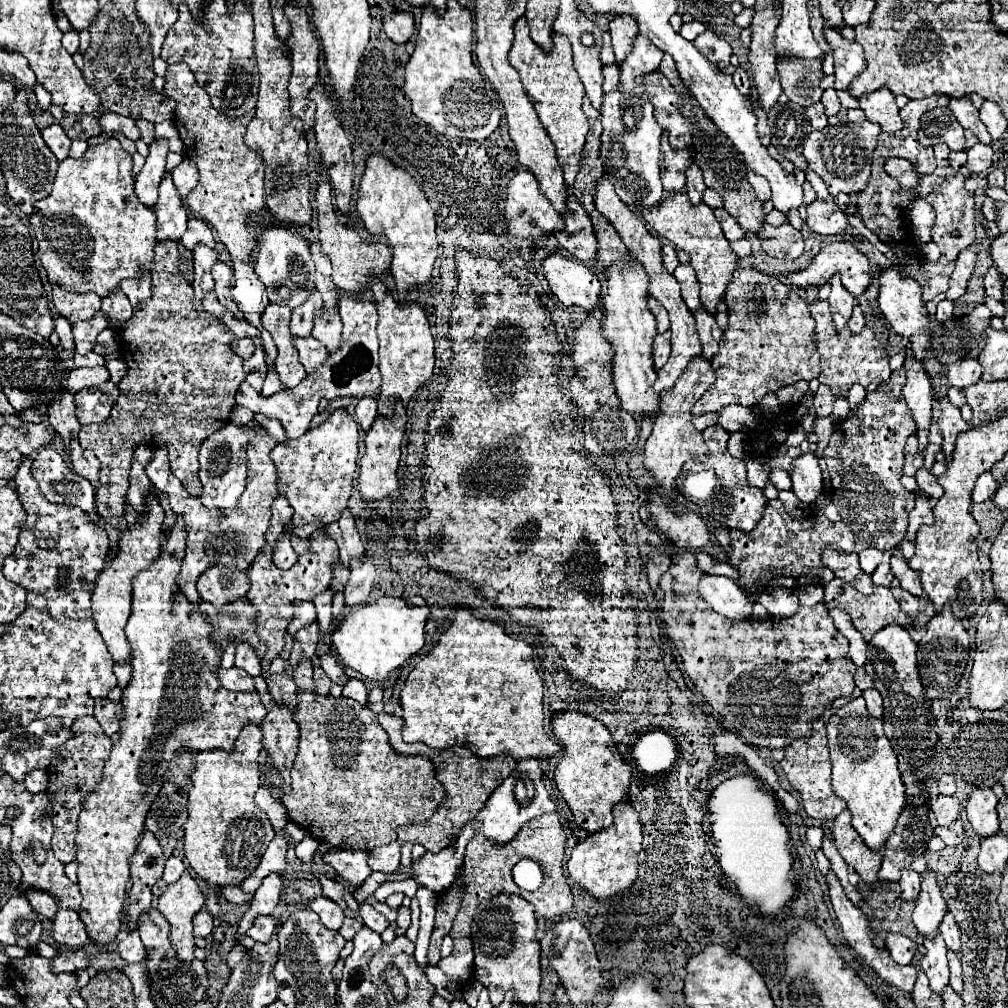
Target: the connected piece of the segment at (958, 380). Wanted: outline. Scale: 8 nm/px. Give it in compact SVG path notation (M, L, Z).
M969 357L969 359L963 359L963 361L957 361L953 365L947 367L947 377L949 377L949 383L953 387L969 387L973 383L977 383L983 375L983 367L979 365L979 361L975 357Z

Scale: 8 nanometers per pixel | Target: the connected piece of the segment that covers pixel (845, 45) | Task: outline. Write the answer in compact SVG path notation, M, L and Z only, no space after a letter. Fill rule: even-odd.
M835 29L825 31L827 43L835 53L835 89L849 89L855 75L863 71L865 53L855 41L843 39Z

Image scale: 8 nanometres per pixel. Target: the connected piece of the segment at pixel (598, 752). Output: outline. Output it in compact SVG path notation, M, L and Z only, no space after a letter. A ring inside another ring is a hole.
M563 711L555 715L551 719L551 729L563 745L563 755L555 769L555 783L571 807L575 823L587 833L597 833L609 827L613 821L611 809L623 801L631 783L631 767L621 759L609 729L603 721L577 711Z

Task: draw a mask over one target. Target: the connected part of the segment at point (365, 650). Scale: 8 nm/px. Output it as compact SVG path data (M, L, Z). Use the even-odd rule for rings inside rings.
M379 597L377 601L345 615L331 635L331 649L337 651L345 667L379 683L423 647L427 615L429 607L421 597Z

